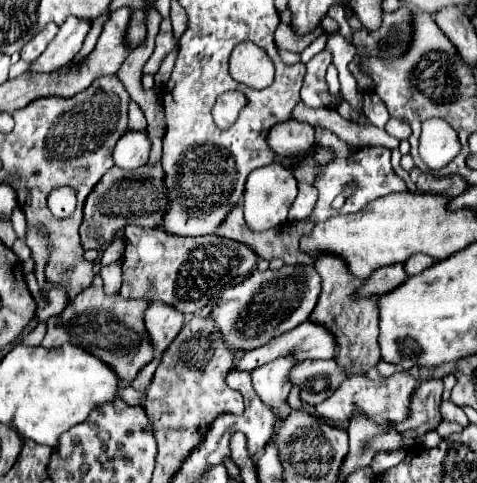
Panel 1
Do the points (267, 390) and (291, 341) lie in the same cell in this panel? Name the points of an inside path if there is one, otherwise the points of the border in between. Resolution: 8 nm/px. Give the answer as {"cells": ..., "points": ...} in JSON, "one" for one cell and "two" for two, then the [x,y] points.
{"cells":"two","points":[[251,373],[256,368],[284,356],[291,355],[296,363]]}

